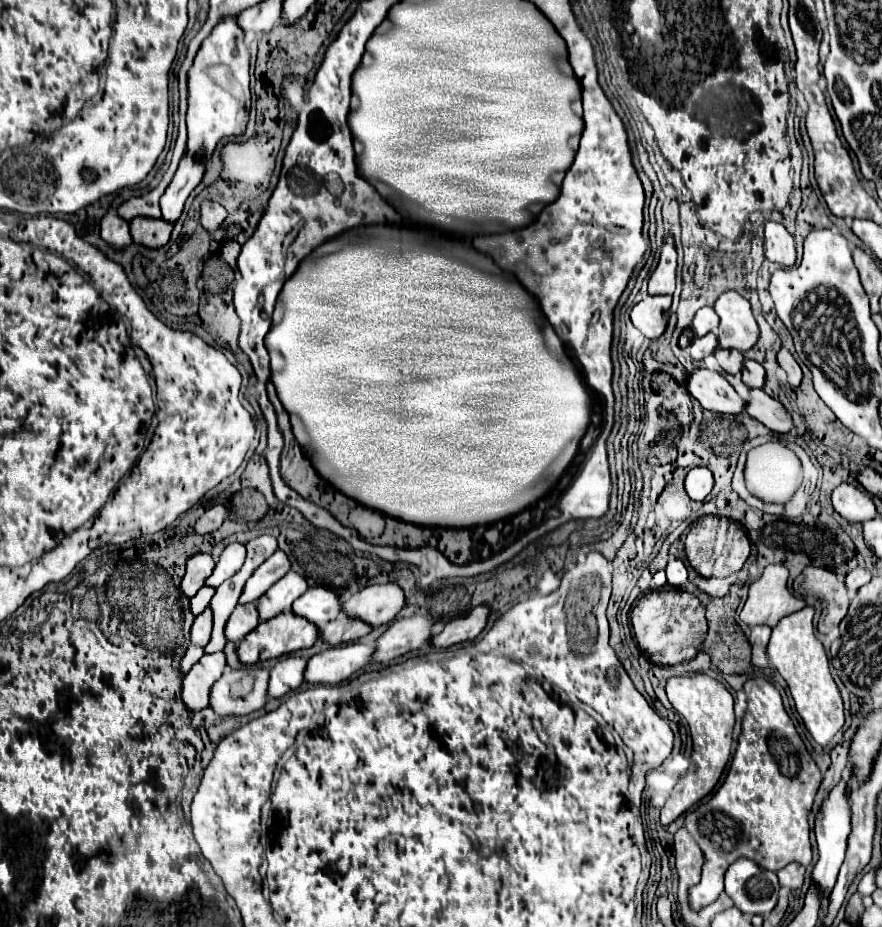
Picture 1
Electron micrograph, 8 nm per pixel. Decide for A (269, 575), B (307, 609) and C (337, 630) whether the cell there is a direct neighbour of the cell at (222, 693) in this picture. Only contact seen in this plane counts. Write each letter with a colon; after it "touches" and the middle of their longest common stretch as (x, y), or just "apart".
A: apart
B: apart
C: apart

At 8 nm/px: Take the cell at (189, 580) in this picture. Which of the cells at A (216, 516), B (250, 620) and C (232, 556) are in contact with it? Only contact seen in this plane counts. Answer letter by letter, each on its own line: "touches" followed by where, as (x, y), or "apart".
A: apart
B: apart
C: touches (210, 573)

